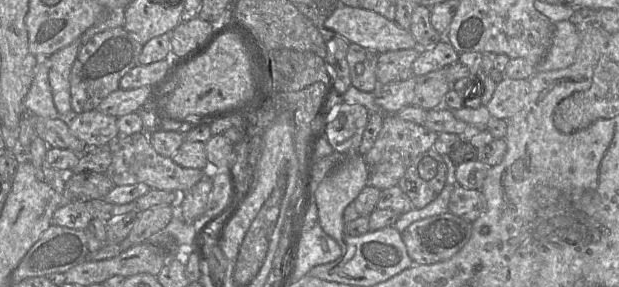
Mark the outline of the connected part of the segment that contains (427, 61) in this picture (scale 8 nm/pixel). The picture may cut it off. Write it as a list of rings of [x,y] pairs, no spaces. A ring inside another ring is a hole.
[[[443,38],[434,47],[420,49],[412,64],[413,75],[418,77],[448,67],[459,61],[459,53]]]

